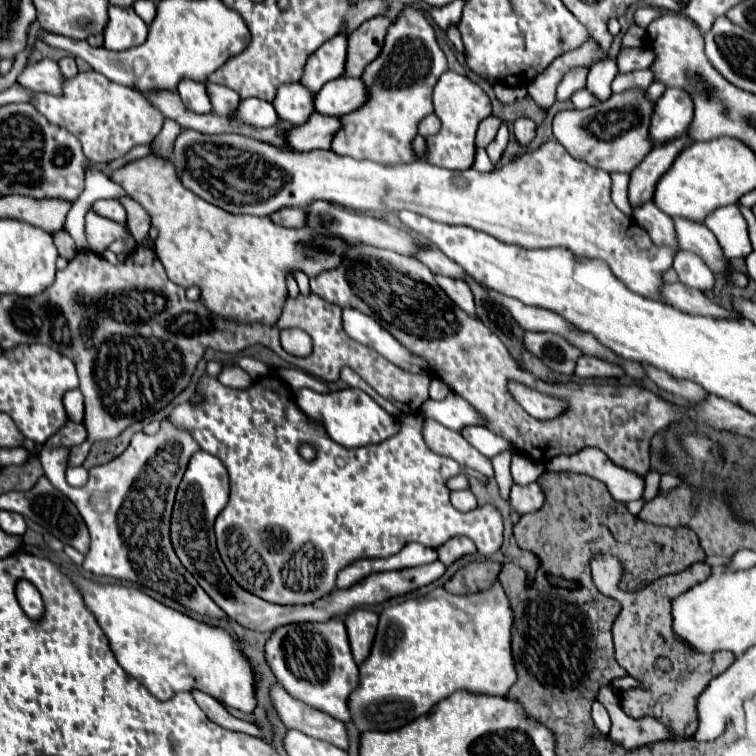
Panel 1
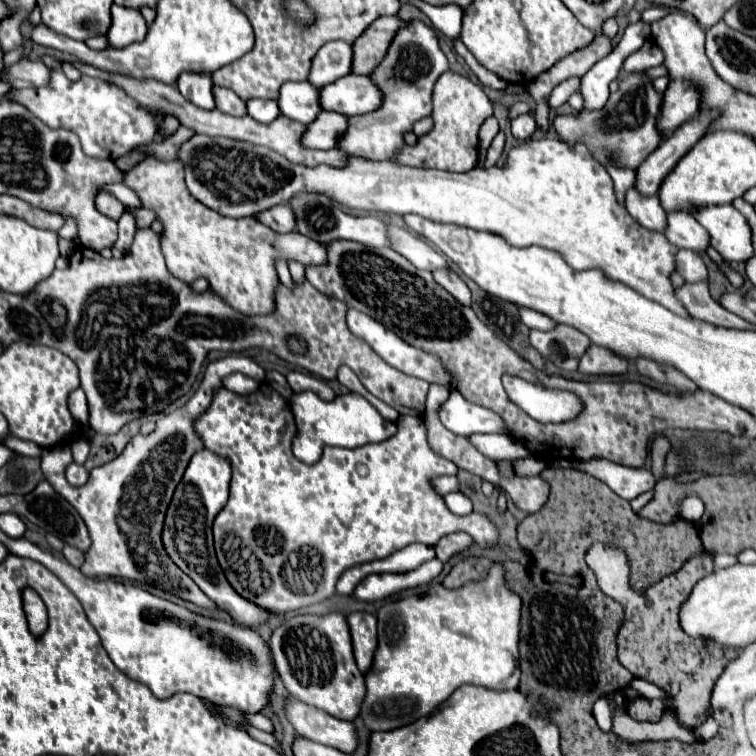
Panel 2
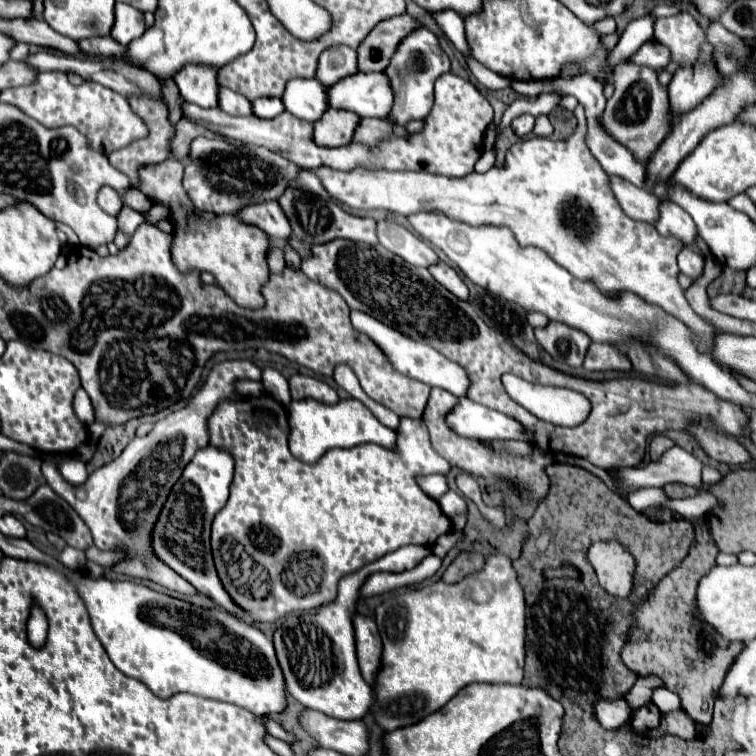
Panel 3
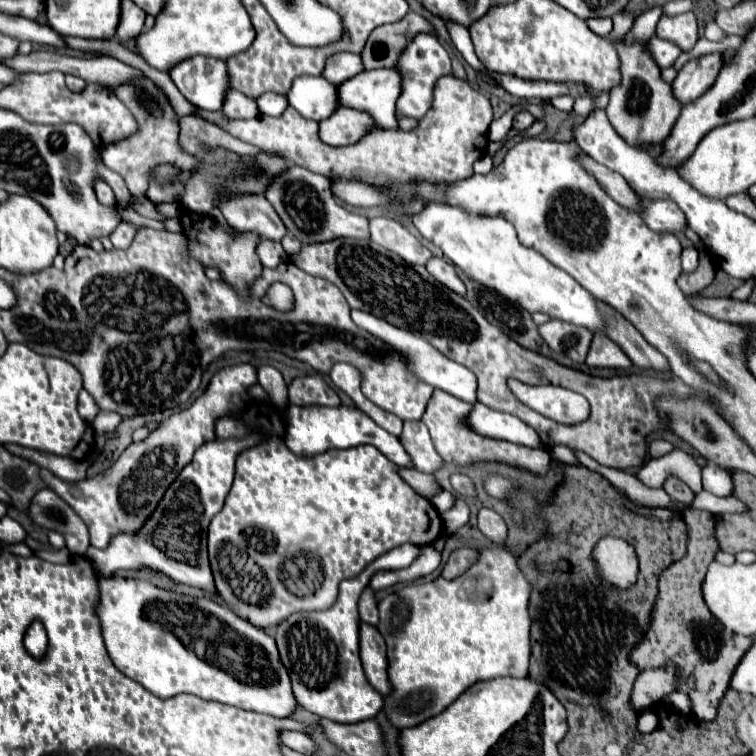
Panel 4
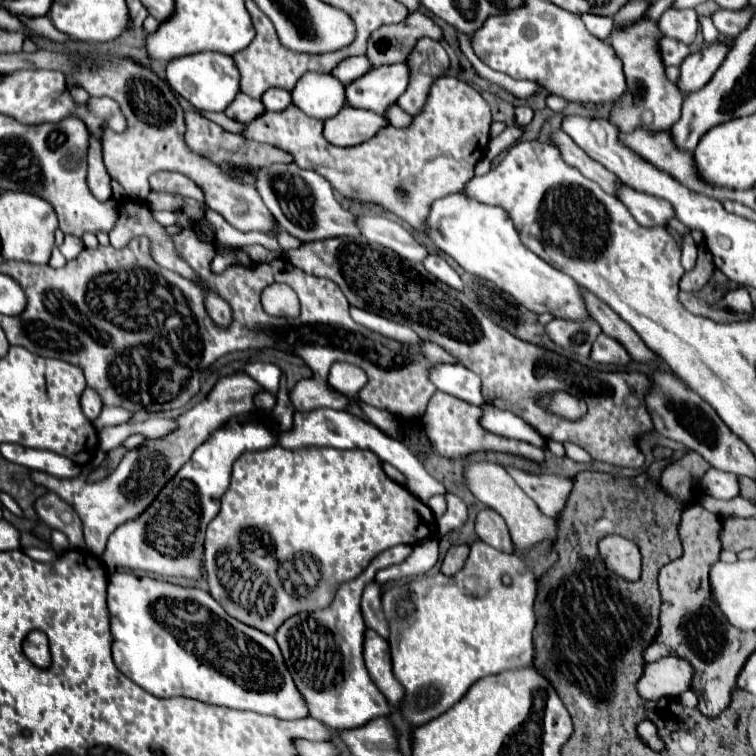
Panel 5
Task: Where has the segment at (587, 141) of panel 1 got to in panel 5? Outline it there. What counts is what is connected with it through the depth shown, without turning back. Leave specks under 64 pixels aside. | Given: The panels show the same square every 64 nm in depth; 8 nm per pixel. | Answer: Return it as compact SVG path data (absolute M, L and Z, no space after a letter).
M640 18L626 28L614 28L610 34L610 44L616 50L616 56L624 62L624 74L628 82L628 92L620 102L614 104L612 124L620 124L620 128L636 128L636 124L648 124L648 128L672 128L672 124L680 118L682 98L680 88L666 78L664 62L660 58L660 40L662 32L658 22Z

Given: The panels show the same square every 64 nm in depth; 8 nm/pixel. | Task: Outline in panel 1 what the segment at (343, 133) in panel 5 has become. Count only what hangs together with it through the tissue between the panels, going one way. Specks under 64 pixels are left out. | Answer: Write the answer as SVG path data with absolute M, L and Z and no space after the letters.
M314 112L312 120L308 120L308 124L296 126L288 134L288 144L298 152L330 150L332 138L338 130L340 130L338 116L324 116L324 114Z

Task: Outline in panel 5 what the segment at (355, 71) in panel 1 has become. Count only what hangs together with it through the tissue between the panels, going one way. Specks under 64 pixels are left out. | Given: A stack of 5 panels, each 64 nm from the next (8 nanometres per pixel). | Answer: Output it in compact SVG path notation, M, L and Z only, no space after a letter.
M412 12L404 22L382 26L368 40L368 60L372 66L404 62L420 38L442 40L442 30L422 12Z

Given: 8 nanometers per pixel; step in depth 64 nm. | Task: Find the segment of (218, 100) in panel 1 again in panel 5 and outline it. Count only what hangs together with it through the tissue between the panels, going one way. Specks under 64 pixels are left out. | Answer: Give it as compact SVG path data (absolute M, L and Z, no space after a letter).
M240 92L236 96L236 100L234 100L234 104L230 104L226 108L226 116L232 118L232 120L236 120L236 122L250 122L250 120L254 120L256 116L260 116L264 112L266 112L266 108L264 108L262 100L250 98L244 92Z

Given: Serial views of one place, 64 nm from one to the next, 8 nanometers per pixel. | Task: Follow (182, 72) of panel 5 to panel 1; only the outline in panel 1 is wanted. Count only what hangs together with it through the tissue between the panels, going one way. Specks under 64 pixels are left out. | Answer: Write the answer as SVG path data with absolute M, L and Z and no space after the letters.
M182 78L178 84L178 92L184 104L188 104L188 108L192 108L194 112L212 112L212 104L206 92L206 82Z

